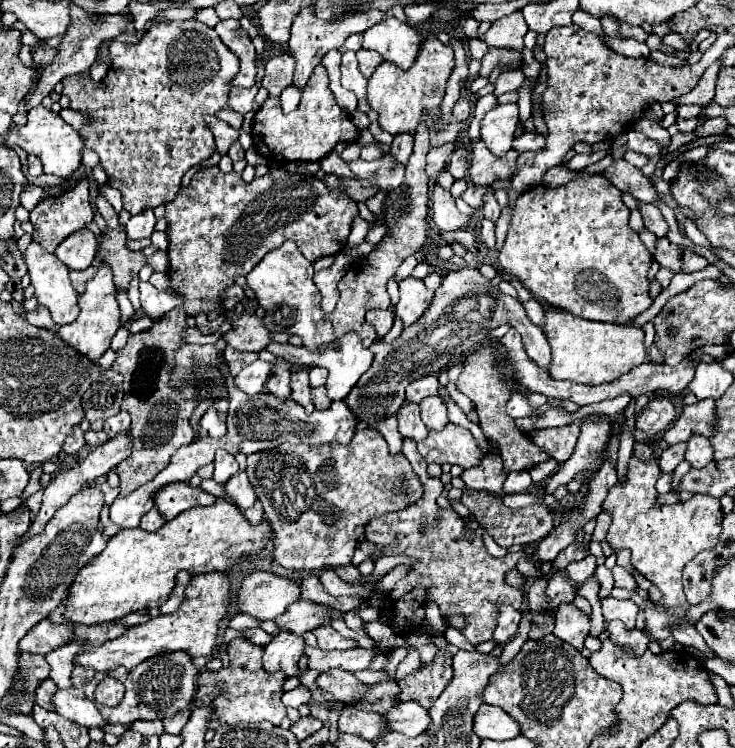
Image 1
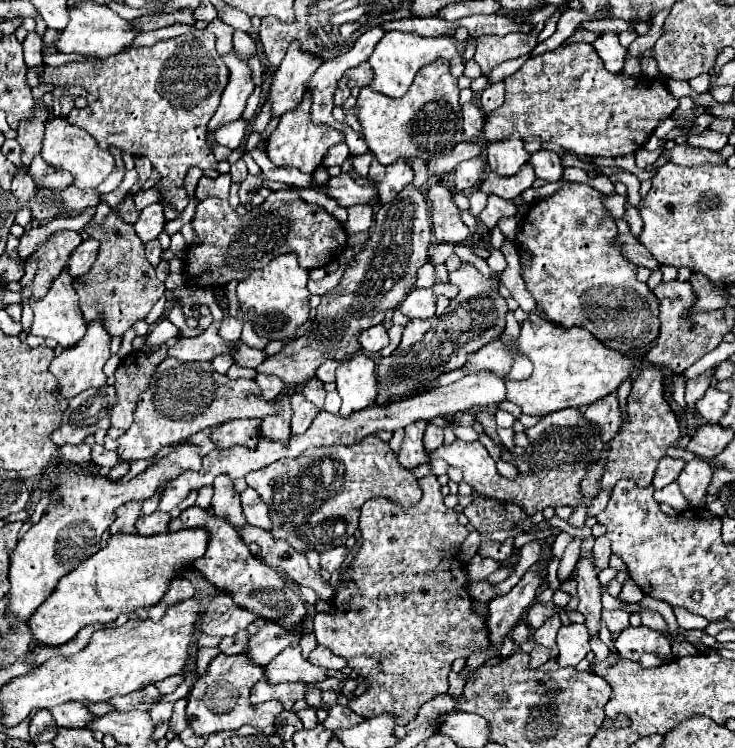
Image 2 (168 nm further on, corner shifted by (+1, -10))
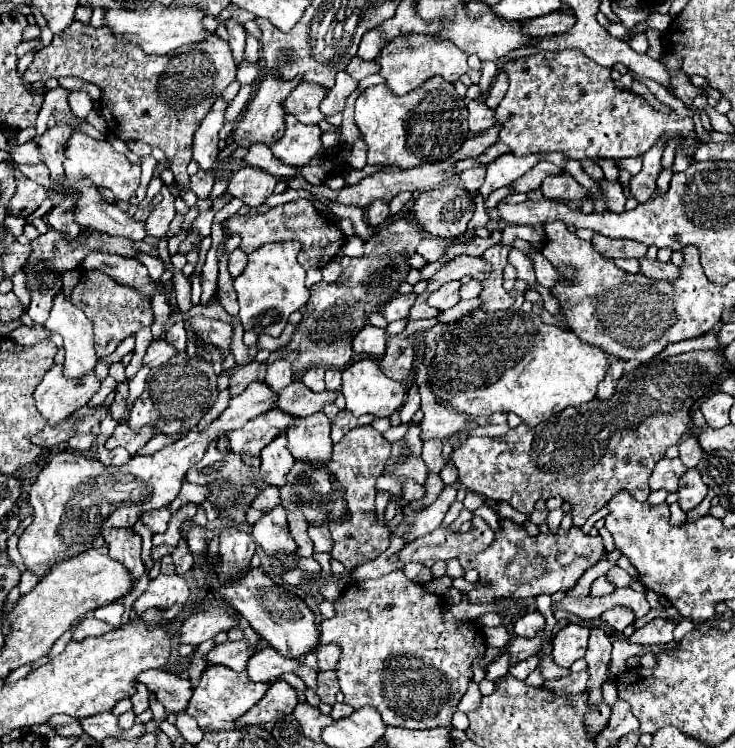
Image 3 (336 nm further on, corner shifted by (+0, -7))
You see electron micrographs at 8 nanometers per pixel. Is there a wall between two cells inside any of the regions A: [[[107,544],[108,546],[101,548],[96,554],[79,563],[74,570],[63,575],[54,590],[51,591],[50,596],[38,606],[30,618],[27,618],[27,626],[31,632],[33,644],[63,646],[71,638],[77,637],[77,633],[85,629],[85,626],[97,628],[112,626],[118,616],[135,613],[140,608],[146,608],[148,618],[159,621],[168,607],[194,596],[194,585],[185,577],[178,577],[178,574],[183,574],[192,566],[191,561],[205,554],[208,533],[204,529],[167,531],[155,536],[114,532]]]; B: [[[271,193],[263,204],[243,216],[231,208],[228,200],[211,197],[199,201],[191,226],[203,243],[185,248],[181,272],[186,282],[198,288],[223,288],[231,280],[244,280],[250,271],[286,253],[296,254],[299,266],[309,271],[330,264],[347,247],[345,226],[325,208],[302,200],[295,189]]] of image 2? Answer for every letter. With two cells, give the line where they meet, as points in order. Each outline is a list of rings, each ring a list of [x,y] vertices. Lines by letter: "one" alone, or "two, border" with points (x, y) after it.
A: two, border (177, 577), (173, 577), (167, 583), (167, 587), (159, 600), (146, 609)
B: one

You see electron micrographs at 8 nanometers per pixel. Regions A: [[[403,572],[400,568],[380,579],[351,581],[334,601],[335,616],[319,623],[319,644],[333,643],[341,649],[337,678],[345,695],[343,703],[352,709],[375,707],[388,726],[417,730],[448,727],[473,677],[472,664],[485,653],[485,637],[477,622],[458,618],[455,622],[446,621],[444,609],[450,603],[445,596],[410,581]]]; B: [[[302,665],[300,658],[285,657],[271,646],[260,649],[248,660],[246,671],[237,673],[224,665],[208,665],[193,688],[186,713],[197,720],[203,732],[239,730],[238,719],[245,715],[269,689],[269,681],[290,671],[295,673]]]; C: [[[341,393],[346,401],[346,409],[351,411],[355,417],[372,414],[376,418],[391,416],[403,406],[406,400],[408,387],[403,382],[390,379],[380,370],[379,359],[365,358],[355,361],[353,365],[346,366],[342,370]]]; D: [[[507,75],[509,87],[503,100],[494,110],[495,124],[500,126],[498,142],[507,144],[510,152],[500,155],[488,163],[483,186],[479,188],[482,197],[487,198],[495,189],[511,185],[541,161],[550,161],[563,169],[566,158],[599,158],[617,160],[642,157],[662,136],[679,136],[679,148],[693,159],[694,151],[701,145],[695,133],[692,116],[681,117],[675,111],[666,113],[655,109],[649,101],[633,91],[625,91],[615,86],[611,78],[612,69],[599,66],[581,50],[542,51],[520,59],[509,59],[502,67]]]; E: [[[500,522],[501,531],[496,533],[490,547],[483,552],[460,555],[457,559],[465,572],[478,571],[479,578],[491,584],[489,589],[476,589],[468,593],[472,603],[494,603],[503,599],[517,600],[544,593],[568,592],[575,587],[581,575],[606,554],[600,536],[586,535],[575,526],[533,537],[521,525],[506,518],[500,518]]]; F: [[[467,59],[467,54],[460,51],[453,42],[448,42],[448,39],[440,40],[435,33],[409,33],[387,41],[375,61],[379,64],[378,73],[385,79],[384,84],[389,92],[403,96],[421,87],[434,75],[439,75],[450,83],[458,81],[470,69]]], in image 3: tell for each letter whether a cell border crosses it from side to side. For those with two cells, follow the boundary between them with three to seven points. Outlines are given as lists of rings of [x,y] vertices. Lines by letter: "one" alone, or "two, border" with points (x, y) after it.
A: one
B: two, border (246, 671), (248, 676), (255, 682), (264, 681), (266, 683)
C: one
D: two, border (510, 152), (520, 155), (536, 153), (538, 151), (559, 151), (566, 157)
E: one
F: one

